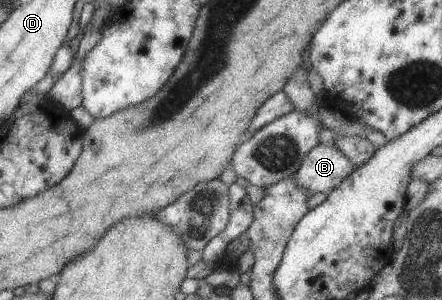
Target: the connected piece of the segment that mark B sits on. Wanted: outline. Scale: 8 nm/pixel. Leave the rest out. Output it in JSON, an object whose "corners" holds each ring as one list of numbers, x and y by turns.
{"corners":[[333,144,312,147,291,179,309,195,328,193,354,171,354,164]]}

